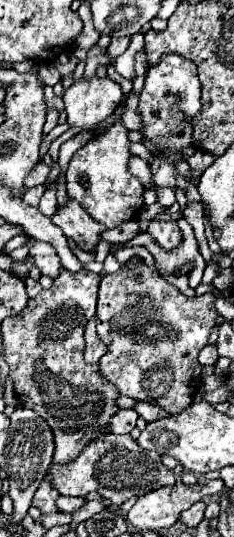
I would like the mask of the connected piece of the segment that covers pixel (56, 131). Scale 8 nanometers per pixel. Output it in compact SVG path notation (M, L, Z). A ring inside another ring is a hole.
M65 123L61 126L56 126L53 128L50 133L43 137L41 145L40 145L40 158L43 158L44 155L48 152L48 149L50 147L50 144L56 140L59 136L61 136L63 133L65 133L69 129L68 123Z

